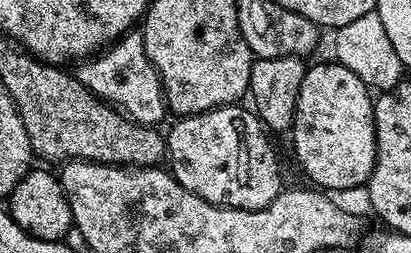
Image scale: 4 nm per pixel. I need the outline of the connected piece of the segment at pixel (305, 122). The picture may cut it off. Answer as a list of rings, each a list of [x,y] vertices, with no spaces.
[[[336,60],[330,62],[321,62],[318,66],[310,65],[303,76],[303,88],[299,88],[299,100],[295,108],[295,116],[291,127],[293,134],[293,150],[297,153],[297,162],[305,169],[305,174],[310,178],[314,187],[320,188],[325,192],[334,192],[333,190],[353,190],[356,186],[364,187],[368,183],[371,172],[375,168],[375,156],[377,155],[377,137],[375,136],[375,116],[373,115],[373,104],[375,98],[366,84],[355,75],[354,72],[345,66],[342,66]]]

